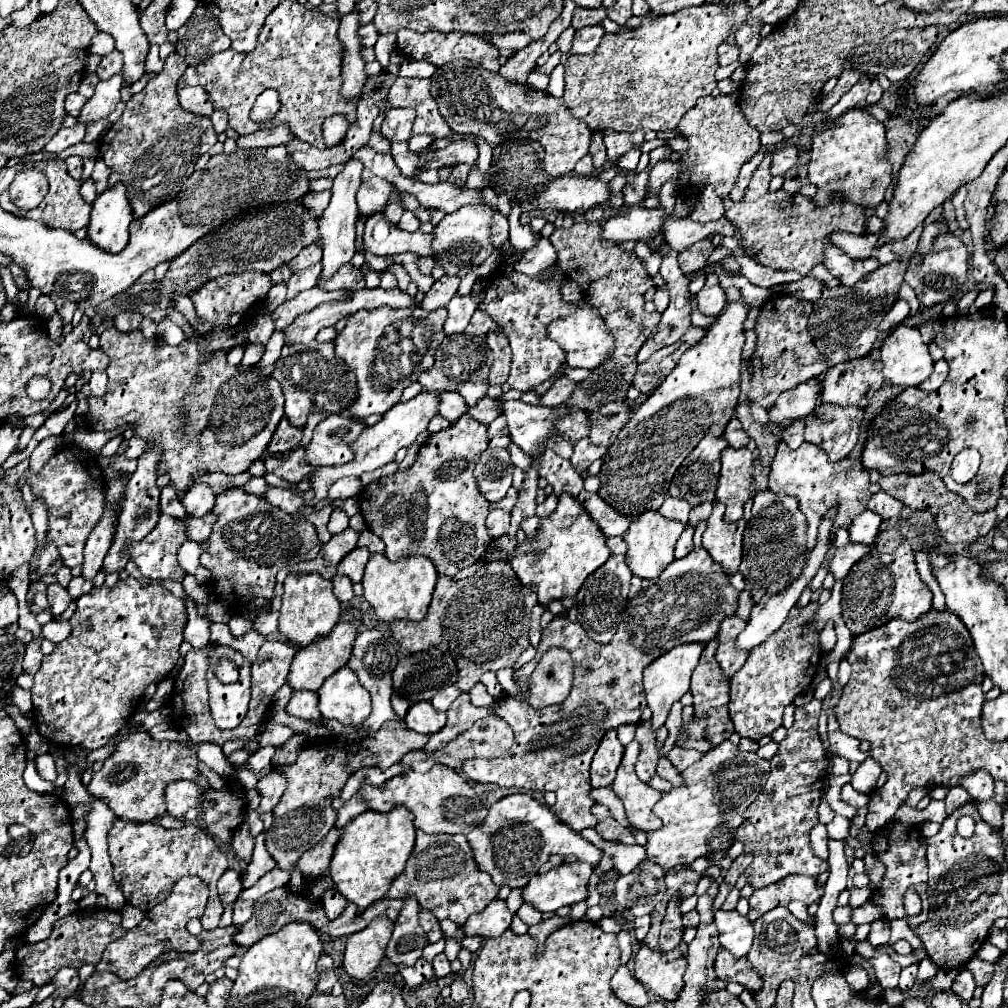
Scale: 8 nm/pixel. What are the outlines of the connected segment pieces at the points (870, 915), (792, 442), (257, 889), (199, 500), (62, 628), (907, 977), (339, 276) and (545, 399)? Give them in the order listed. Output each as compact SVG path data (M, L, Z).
M867 899L863 905L855 907L853 913L851 913L851 921L853 921L855 925L865 923L865 921L877 921L877 919L881 919L881 917L883 917L883 907L875 905L871 899Z
M797 419L795 423L791 423L791 425L783 431L781 439L783 439L791 449L797 449L797 447L803 443L803 429L805 429L805 421L803 421L803 419Z
M279 867L271 869L271 871L265 873L265 875L263 875L263 877L253 885L253 887L243 889L237 901L241 901L241 899L257 901L257 899L263 897L267 891L277 889L277 887L285 887L285 885L291 881L291 873L293 873L293 869L279 869Z
M193 485L183 497L183 507L187 515L193 517L205 517L213 509L213 505L215 505L215 495L207 485Z
M49 621L47 625L43 625L43 637L53 641L53 643L61 643L63 639L67 639L67 635L71 633L69 623L59 623L59 621Z
M913 963L913 965L905 967L905 969L901 971L899 989L901 989L901 991L907 991L907 989L911 989L911 987L913 987L913 983L915 983L915 975L917 975L917 963Z
M351 263L343 265L333 277L325 279L323 275L317 279L317 285L319 289L323 291L333 291L333 289L363 289L365 287L365 279L363 279L363 273L353 267Z
M563 375L551 385L551 389L545 395L541 395L541 405L545 405L545 407L561 405L571 397L573 391L575 391L575 381L571 381L567 375Z

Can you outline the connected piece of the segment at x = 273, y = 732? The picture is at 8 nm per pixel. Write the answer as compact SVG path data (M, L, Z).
M265 723L265 727L259 731L259 743L263 745L281 745L285 743L295 731L277 723Z

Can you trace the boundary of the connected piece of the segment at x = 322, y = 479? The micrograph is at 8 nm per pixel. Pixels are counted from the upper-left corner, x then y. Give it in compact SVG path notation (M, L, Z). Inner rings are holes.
M421 391L419 395L415 395L411 401L405 401L405 403L397 403L395 407L391 407L377 425L371 425L371 427L365 427L363 433L355 439L353 443L353 451L355 451L355 459L347 465L339 465L339 467L317 467L311 475L311 485L313 485L313 491L319 495L319 501L323 501L327 497L327 489L331 483L335 483L337 479L341 477L347 477L347 475L353 475L353 477L359 477L367 471L373 471L377 467L383 467L385 463L391 463L395 459L395 453L401 449L401 447L409 447L415 443L417 435L423 433L429 425L429 421L439 413L439 395L433 393L433 391Z

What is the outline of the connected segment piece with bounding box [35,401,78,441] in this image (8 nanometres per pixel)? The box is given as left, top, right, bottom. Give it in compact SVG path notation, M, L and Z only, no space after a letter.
M75 401L72 402L67 409L57 411L57 413L51 413L51 415L47 417L47 421L35 431L35 439L37 439L37 441L43 441L43 439L49 437L49 435L61 435L63 429L65 429L65 425L75 416L77 405L78 402Z

